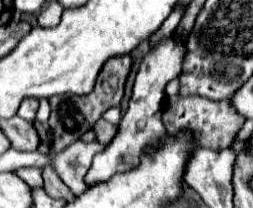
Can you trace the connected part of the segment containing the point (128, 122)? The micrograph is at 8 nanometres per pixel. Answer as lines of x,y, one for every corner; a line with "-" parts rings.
168,37
158,47
150,49
150,53
144,57
144,61
138,69
134,87
132,87
132,97
128,101
128,111
122,115
122,119
118,123
118,133
106,145
104,151
94,155
92,167
84,177
88,187
92,187
92,183
104,183
104,179
110,179
116,173
136,169
136,165
140,165
140,159
142,159
144,151
148,151
148,147
156,147
156,143
160,143
160,139
164,139
166,129
164,129
162,119
160,119
164,97
166,97
164,87
170,79
180,75
180,65
182,65
184,51
186,51
184,43

